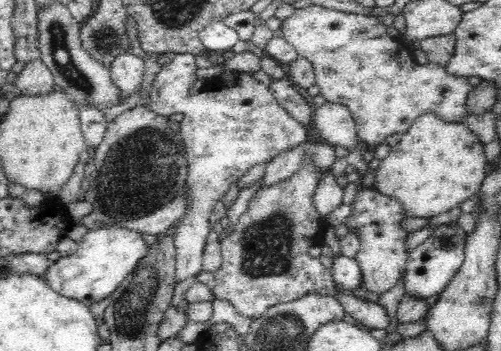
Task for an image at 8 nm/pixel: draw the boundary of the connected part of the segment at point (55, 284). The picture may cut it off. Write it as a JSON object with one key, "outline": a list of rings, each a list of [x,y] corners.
{"outline":[[[100,227],[89,232],[78,243],[78,249],[71,256],[61,256],[51,263],[43,276],[51,289],[66,297],[79,299],[90,306],[92,302],[103,300],[135,270],[139,260],[147,255],[148,244],[140,232],[126,227]]]}

